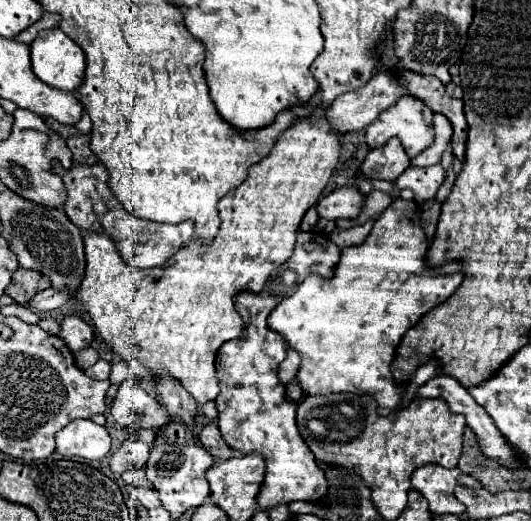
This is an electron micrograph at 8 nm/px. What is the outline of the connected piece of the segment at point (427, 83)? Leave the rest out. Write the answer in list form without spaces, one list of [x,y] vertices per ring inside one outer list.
[[[401,70],[401,74],[397,74],[397,76],[399,76],[401,84],[407,88],[409,96],[413,96],[413,98],[417,96],[433,112],[447,116],[447,120],[453,126],[453,138],[451,138],[453,154],[463,162],[465,160],[465,142],[467,142],[467,122],[465,122],[465,114],[463,114],[463,102],[449,96],[445,86],[433,76],[421,76],[421,74],[405,72],[405,70]]]

